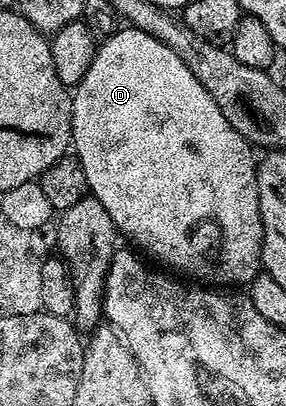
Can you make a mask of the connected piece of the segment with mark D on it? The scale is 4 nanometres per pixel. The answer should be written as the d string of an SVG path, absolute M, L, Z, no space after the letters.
M131 27L117 29L114 36L103 38L99 42L94 55L94 63L90 63L90 71L86 71L86 75L82 75L82 79L74 86L71 99L71 148L74 150L75 157L82 163L82 171L86 171L88 193L106 207L106 212L113 219L117 230L123 236L125 233L133 241L131 242L133 246L141 245L149 253L147 254L149 258L157 257L162 264L169 265L169 267L164 266L169 270L177 269L177 271L172 271L177 274L185 273L185 275L180 275L208 287L244 287L261 273L260 256L264 242L264 228L262 227L262 211L258 203L257 154L252 154L253 146L222 115L222 110L211 98L210 91L206 91L206 87L202 87L202 83L194 79L194 71L190 71L190 67L186 67L184 60L174 55L174 51L166 47L166 43L154 39L154 35L148 35L146 31L138 31Z

